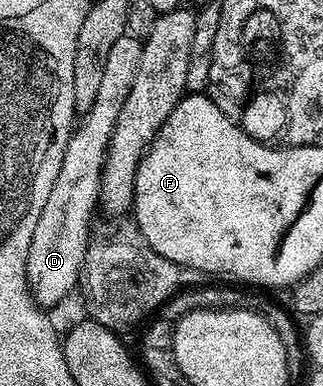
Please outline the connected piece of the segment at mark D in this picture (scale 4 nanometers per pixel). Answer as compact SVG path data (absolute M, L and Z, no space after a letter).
M128 34L122 35L111 46L106 68L102 72L102 85L98 87L98 96L94 99L94 104L83 111L79 119L80 127L65 144L60 167L47 183L50 196L46 196L46 204L42 204L38 224L34 226L26 264L28 288L41 308L58 305L72 289L77 289L80 270L88 254L88 225L92 222L92 209L97 209L98 206L100 181L104 175L110 136L114 132L114 126L118 124L122 104L126 104L126 96L130 96L130 88L134 88L134 75L138 72L138 60L143 51L141 39L132 38Z

